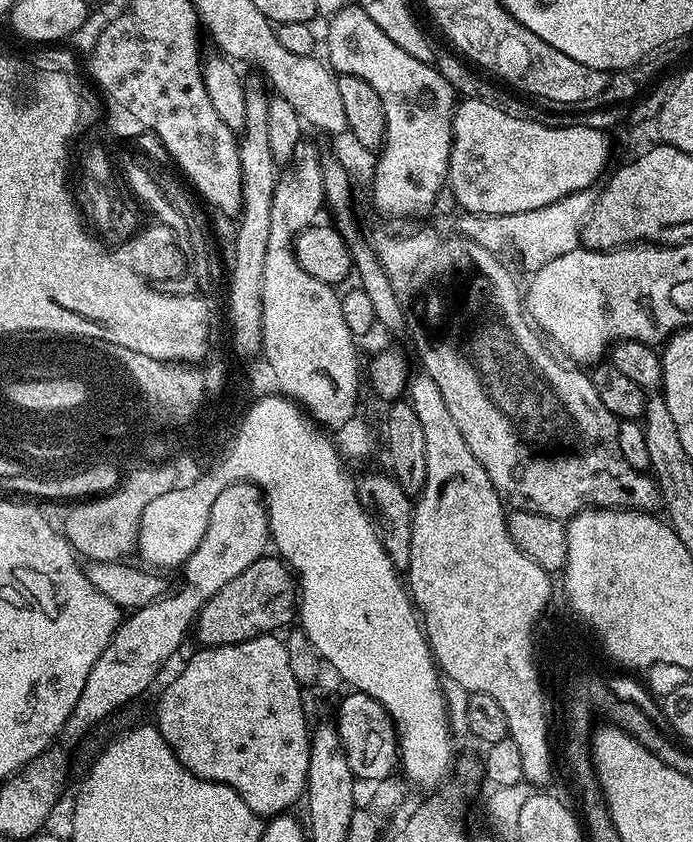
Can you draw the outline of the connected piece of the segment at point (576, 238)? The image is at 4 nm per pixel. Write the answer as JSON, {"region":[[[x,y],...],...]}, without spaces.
{"region":[[[584,189],[575,191],[574,194],[551,203],[550,206],[539,207],[538,210],[522,214],[488,216],[462,212],[453,219],[453,231],[492,251],[497,251],[498,246],[505,241],[509,242],[518,253],[526,271],[533,273],[546,266],[547,262],[552,262],[579,247],[584,224],[592,213],[595,197],[593,189]]]}

